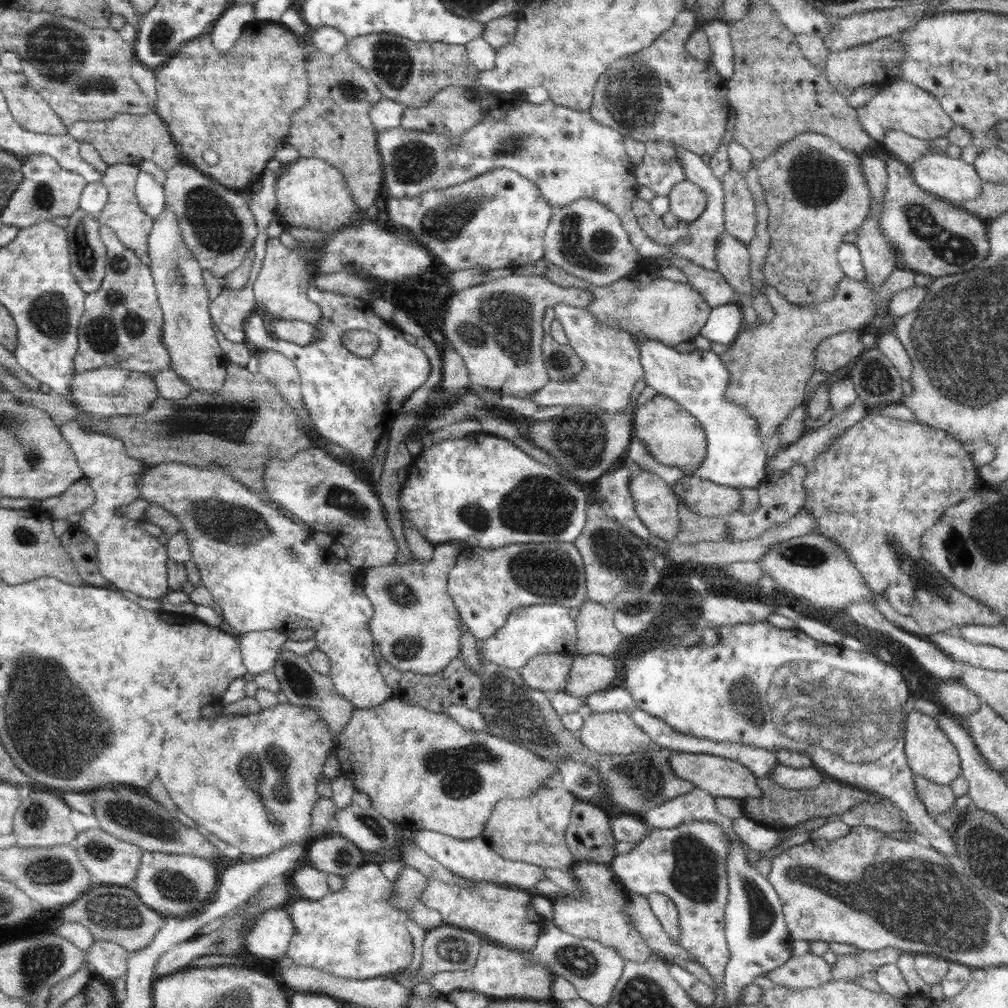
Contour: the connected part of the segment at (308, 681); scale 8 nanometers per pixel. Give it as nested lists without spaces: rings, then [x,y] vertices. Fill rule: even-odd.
[[[284,645],[280,647],[280,653],[276,657],[273,674],[280,684],[280,691],[287,697],[287,702],[294,706],[308,706],[318,711],[332,732],[333,741],[337,739],[356,708],[342,699],[342,696],[333,688],[329,676],[320,675],[314,671],[305,656],[293,653]]]

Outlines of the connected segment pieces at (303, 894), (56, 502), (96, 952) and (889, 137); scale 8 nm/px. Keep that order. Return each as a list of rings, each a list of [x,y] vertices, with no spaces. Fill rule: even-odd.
[[[306,866],[296,872],[293,871],[290,876],[294,894],[297,894],[299,898],[320,900],[331,892],[327,883],[327,872]]]
[[[86,477],[78,479],[59,497],[41,500],[41,510],[52,519],[64,519],[71,514],[78,514],[96,501],[96,494],[88,484]]]
[[[96,940],[90,946],[85,961],[94,974],[112,982],[125,976],[128,958],[129,953],[119,944],[106,940]]]
[[[898,130],[886,132],[882,143],[898,159],[909,164],[928,154],[942,154],[950,144],[946,138],[924,140]]]

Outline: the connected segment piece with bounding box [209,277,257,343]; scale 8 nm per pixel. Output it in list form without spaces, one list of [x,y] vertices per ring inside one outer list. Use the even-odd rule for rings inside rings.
[[[250,277],[240,292],[223,289],[209,304],[213,324],[216,324],[224,337],[233,343],[246,342],[244,331],[246,318],[257,308],[253,282],[254,279]]]

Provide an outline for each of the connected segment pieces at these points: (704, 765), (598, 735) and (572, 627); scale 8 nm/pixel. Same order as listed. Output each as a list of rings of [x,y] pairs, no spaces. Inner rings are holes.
[[[672,752],[669,760],[674,773],[682,780],[694,783],[694,786],[710,793],[710,796],[726,796],[743,800],[760,798],[762,789],[756,782],[757,776],[740,762],[708,754]]]
[[[608,712],[601,714],[585,714],[585,722],[576,736],[579,742],[591,752],[604,756],[628,755],[649,750],[652,740],[634,723],[626,712]]]
[[[536,604],[512,610],[504,626],[482,641],[480,658],[505,666],[506,669],[520,670],[528,658],[536,654],[571,654],[578,634],[575,619],[570,618],[569,611],[560,604]]]

